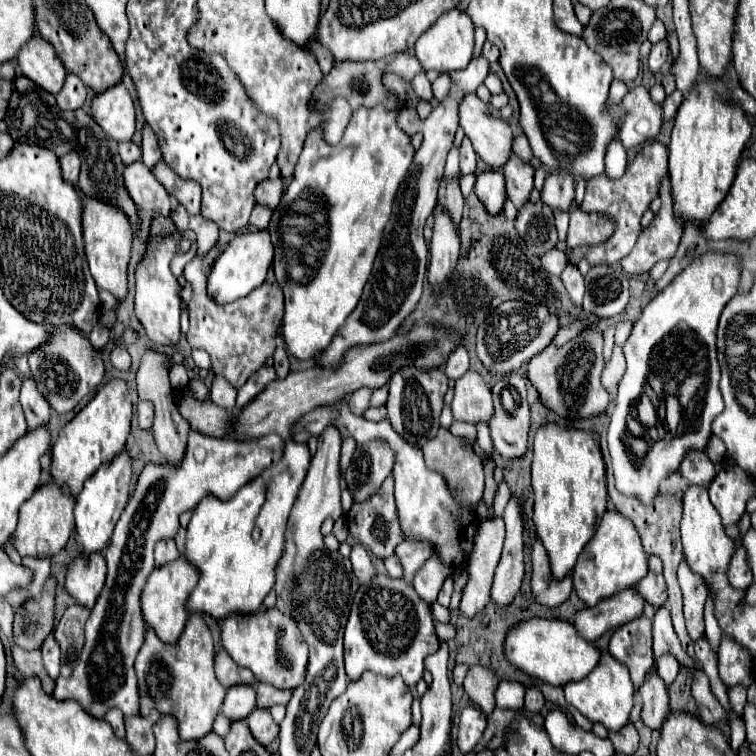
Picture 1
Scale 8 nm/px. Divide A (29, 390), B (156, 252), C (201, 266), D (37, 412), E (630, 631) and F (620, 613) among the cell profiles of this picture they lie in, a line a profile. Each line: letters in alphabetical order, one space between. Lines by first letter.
A D
B
C
E
F

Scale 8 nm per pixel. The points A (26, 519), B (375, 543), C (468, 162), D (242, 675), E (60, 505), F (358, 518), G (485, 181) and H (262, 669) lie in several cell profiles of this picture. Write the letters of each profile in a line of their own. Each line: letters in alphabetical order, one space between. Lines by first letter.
A E
B F
C
D
G
H

